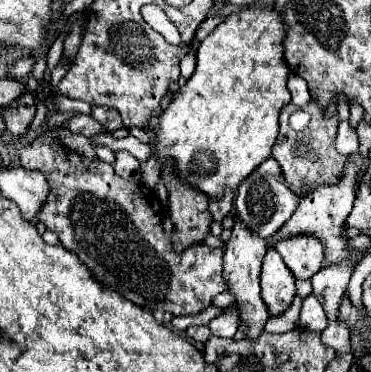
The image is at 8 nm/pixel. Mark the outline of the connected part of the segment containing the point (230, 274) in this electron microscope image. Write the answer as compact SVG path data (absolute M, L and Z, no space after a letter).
M234 215L232 235L224 247L224 279L230 287L230 291L236 293L236 299L238 299L236 307L242 309L242 323L250 327L248 337L252 337L252 339L256 339L262 333L264 323L268 319L268 309L264 307L264 301L260 295L260 269L262 269L264 255L266 255L266 239L252 235L252 231L248 231L248 227L244 227L244 223L240 223L238 215Z

